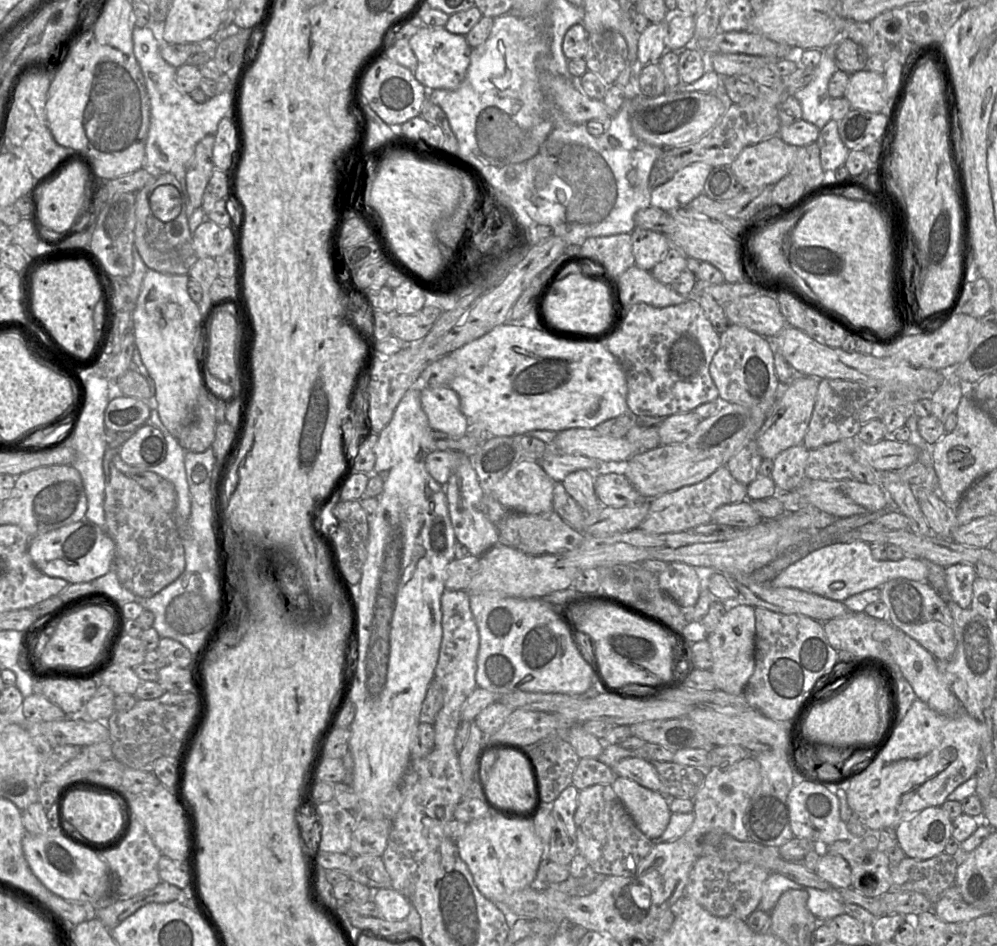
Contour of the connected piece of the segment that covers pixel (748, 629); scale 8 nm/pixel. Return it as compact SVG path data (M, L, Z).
M739 603L730 607L717 627L707 636L713 664L710 672L713 675L716 689L729 694L742 694L755 667L755 608Z

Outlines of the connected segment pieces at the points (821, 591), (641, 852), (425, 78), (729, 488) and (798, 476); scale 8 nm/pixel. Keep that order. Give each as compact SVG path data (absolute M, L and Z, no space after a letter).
M864 541L835 542L812 551L796 563L788 566L785 570L773 578L769 585L775 588L796 588L831 600L843 602L853 595L880 587L884 583L893 579L902 578L925 582L928 576L928 569L924 561L928 560L922 560L908 555L899 561L878 561L872 556L871 545Z
M596 784L579 791L574 822L578 853L583 855L596 874L632 874L654 844L636 826L610 784Z
M422 26L409 43L418 62L414 75L427 90L456 90L460 86L470 65L472 49L464 35L450 33L445 27Z
M726 466L718 468L703 481L649 500L648 514L638 527L646 533L666 534L693 531L699 525L712 521L713 512L720 506L747 500L747 486L738 482Z
M803 445L790 447L773 459L773 471L770 478L778 492L796 490L806 479L805 468L809 450Z

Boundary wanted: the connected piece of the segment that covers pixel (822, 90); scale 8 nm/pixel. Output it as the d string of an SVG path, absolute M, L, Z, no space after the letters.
M838 42L820 49L822 56L815 68L814 78L807 86L793 94L801 105L802 120L814 124L820 130L832 119L828 84L832 75L837 71L834 62L837 46Z

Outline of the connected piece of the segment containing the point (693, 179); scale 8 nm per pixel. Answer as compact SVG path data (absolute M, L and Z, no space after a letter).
M696 162L677 171L674 176L651 191L651 206L673 212L690 203L704 191L713 166Z

